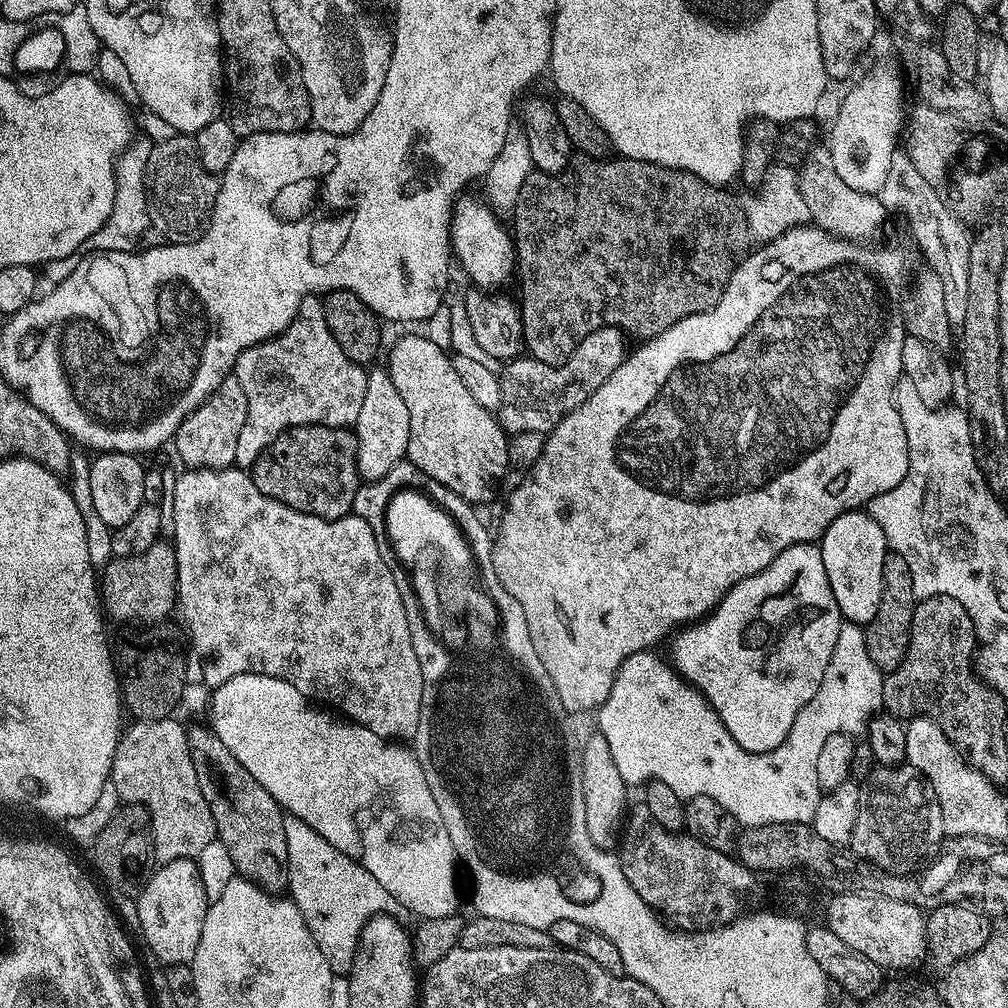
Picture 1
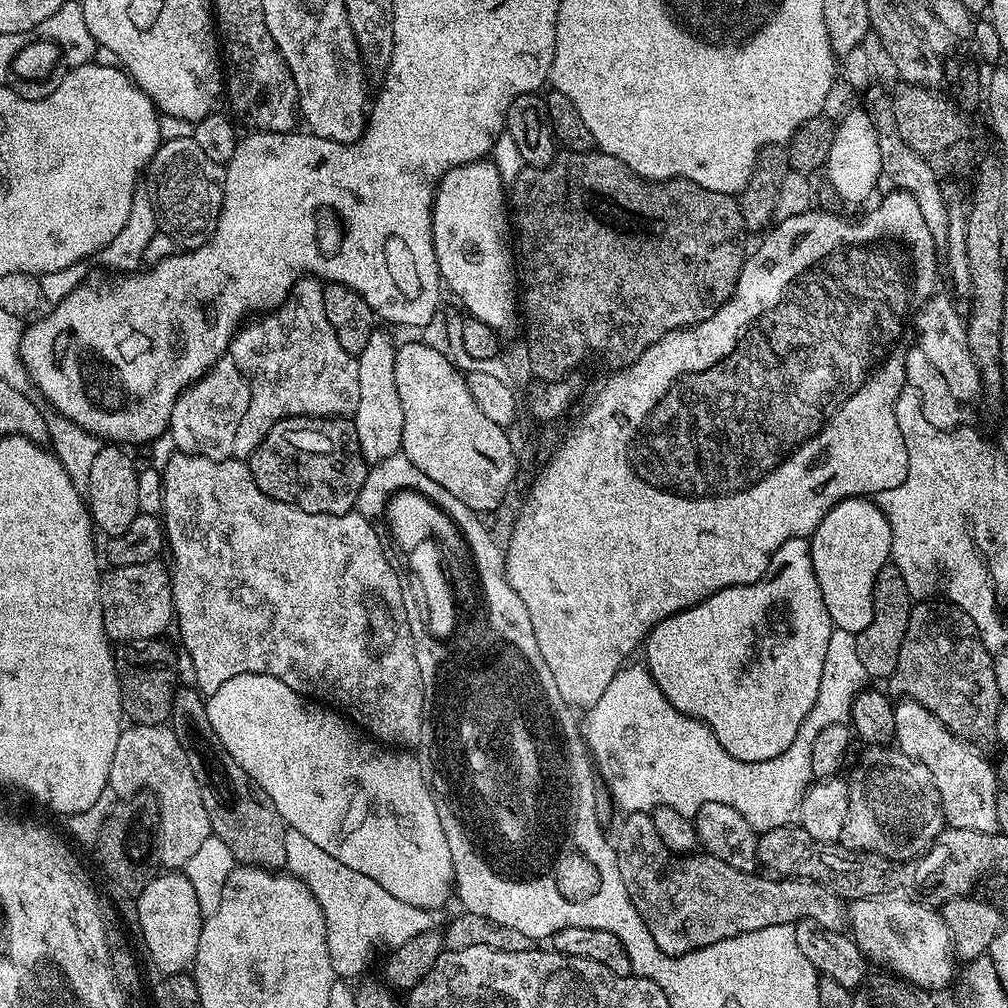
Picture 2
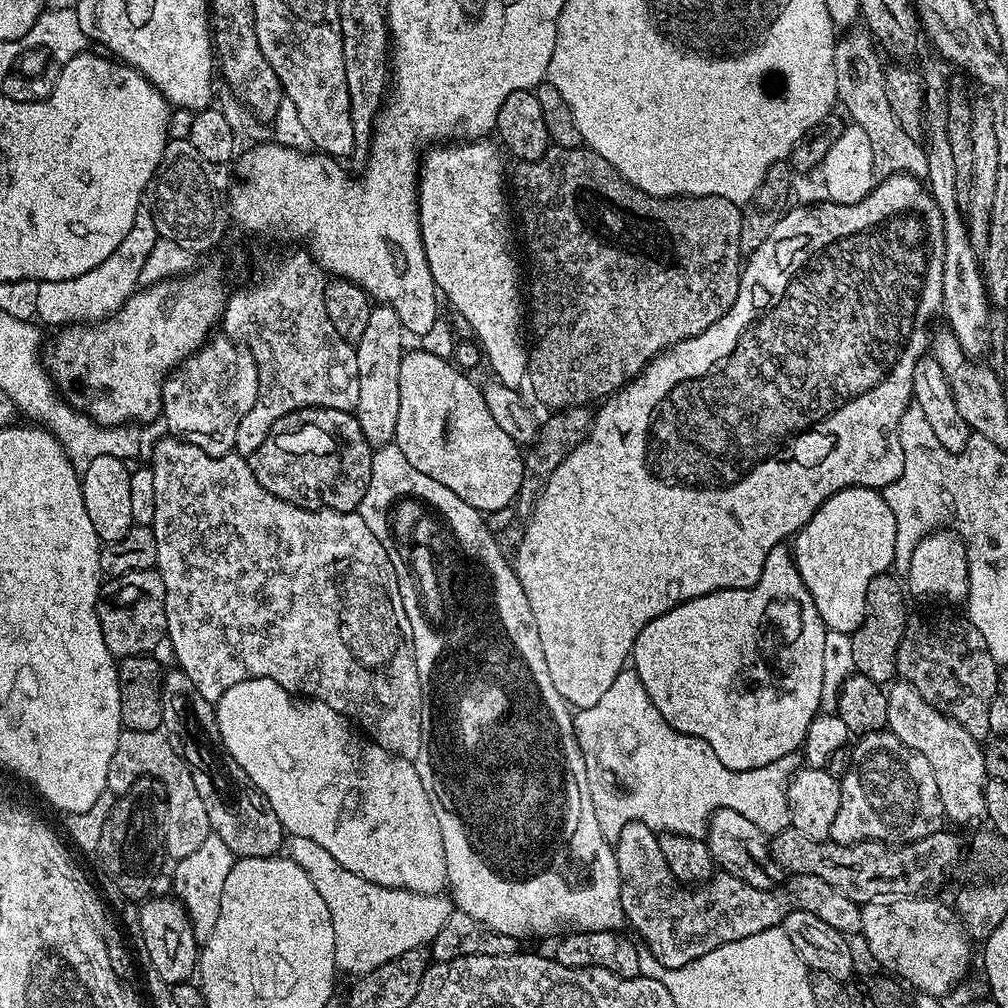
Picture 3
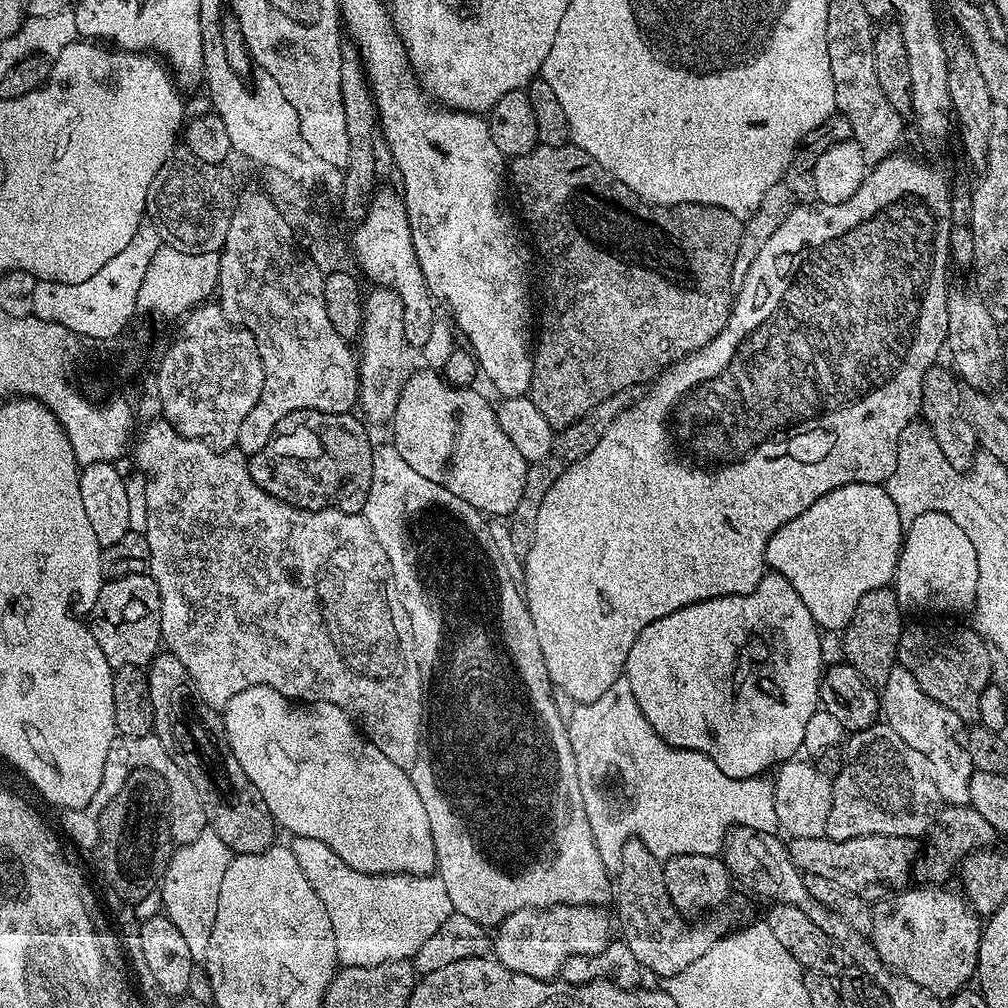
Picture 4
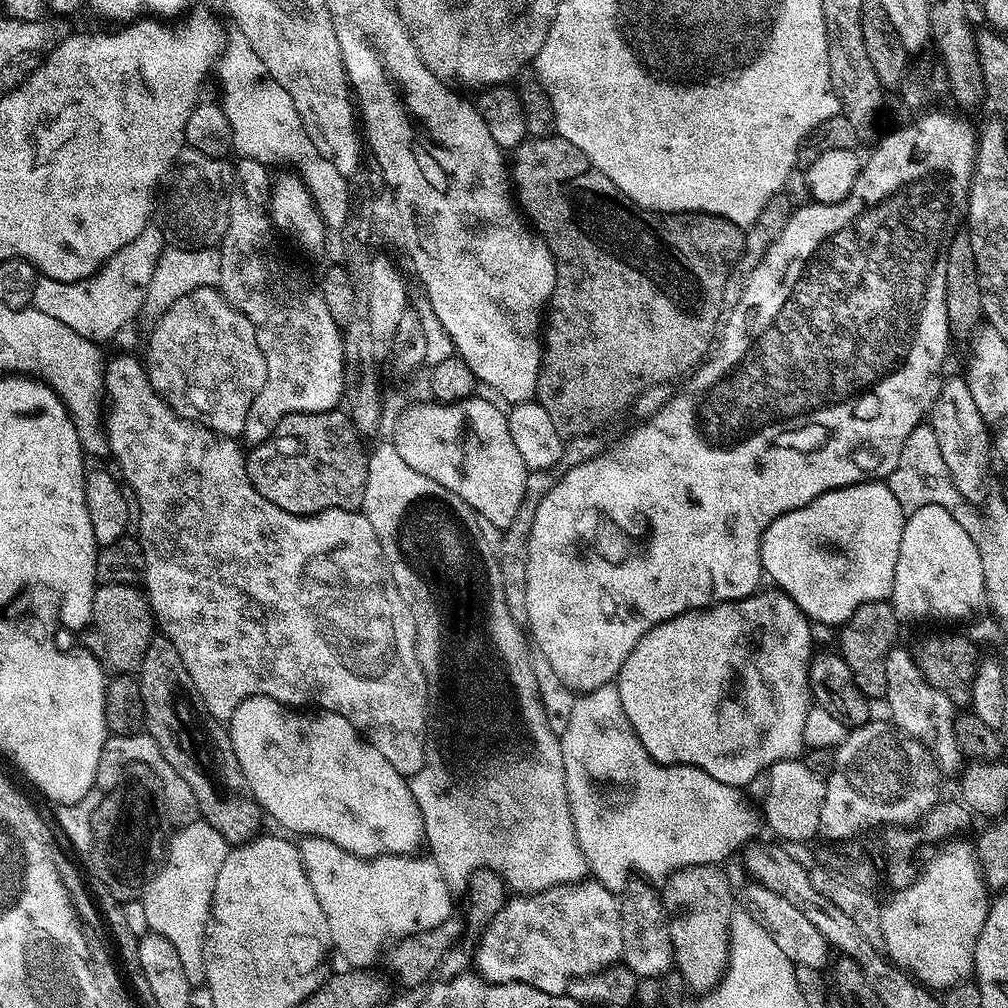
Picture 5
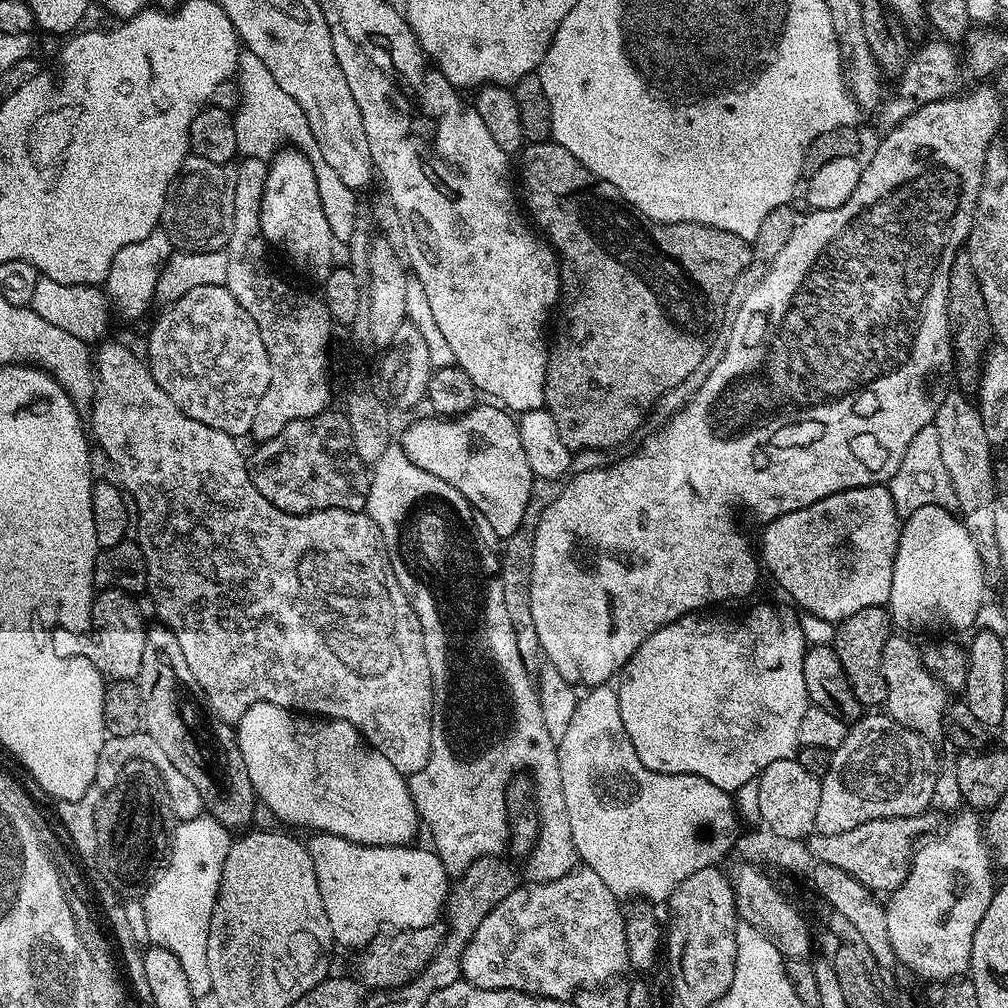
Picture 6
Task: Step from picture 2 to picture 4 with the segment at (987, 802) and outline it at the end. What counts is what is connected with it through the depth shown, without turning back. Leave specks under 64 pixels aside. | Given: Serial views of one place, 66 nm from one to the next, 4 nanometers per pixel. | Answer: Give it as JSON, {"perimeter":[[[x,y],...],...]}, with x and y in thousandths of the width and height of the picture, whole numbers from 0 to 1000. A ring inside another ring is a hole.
{"perimeter":[[[888,662],[883,665],[883,673],[872,684],[873,705],[882,722],[900,736],[907,740],[911,748],[919,751],[923,756],[923,764],[927,768],[927,780],[931,780],[931,788],[938,799],[963,799],[962,774],[965,768],[964,753],[960,743],[960,727],[958,715],[950,712],[946,704],[938,704],[935,696],[927,696],[903,665]]]}

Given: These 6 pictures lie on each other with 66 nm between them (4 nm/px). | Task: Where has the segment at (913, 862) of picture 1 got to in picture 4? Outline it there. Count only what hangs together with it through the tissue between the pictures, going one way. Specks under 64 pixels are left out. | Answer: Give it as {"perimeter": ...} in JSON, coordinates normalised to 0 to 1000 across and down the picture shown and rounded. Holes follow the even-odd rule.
{"perimeter":[[[877,716],[865,718],[854,726],[844,727],[836,744],[837,753],[832,759],[833,767],[825,774],[823,808],[819,812],[817,828],[822,833],[842,833],[867,827],[913,831],[916,825],[916,829],[924,826],[925,818],[935,803],[935,795],[931,780],[927,780],[927,768],[919,751],[911,748],[907,740],[895,736],[895,732],[891,732],[891,728],[887,728],[887,724]]]}

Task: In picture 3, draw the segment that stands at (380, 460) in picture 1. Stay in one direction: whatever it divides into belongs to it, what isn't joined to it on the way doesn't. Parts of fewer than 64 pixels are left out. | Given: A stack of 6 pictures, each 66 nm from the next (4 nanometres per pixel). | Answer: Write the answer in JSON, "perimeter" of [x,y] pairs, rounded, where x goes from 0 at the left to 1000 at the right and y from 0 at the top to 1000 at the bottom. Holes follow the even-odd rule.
{"perimeter":[[[374,301],[367,308],[363,328],[351,343],[355,355],[355,403],[351,412],[370,442],[390,439],[395,423],[395,367],[403,348],[397,313],[385,302]]]}

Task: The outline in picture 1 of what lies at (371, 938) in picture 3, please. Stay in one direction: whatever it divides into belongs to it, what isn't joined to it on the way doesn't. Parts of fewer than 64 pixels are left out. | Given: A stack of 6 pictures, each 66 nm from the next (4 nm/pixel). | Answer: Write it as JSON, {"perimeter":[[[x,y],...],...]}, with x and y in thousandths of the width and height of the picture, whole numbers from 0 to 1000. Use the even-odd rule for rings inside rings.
{"perimeter":[[[283,809],[284,847],[286,848],[286,880],[288,892],[300,903],[312,935],[323,946],[330,965],[344,966],[349,963],[349,951],[353,939],[366,913],[378,907],[393,907],[397,896],[391,892],[357,857],[339,843],[331,843],[323,831],[294,810]]]}

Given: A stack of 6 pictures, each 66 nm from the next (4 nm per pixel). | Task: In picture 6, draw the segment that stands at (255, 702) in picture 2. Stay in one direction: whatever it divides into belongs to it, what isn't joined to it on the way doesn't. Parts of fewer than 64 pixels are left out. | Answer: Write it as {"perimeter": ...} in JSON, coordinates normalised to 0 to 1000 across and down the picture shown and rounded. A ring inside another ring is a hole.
{"perimeter":[[[252,696],[232,719],[232,725],[250,782],[257,797],[273,813],[275,810],[294,821],[310,821],[306,823],[311,826],[326,825],[364,841],[405,839],[412,834],[413,820],[418,820],[419,814],[401,767],[387,760],[386,754],[374,742],[368,742],[347,716],[295,708],[289,702],[272,700],[272,696]]]}

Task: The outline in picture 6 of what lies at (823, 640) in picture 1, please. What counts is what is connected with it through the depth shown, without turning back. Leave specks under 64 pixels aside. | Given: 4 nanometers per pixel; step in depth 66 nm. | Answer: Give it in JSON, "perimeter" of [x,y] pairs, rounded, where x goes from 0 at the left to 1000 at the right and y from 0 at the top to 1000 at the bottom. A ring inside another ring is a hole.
{"perimeter":[[[754,599],[751,603],[744,604],[739,609],[738,615],[732,616],[731,619],[722,611],[702,610],[706,609],[684,609],[649,625],[649,629],[645,629],[645,633],[641,633],[641,637],[637,637],[637,641],[633,641],[633,645],[629,645],[626,653],[619,658],[613,671],[615,679],[613,678],[611,683],[611,691],[613,700],[617,704],[617,720],[621,720],[623,734],[640,761],[657,768],[694,769],[696,772],[700,772],[701,776],[706,776],[708,780],[714,781],[716,785],[729,788],[734,781],[740,779],[740,776],[753,771],[754,767],[760,764],[760,760],[764,760],[764,756],[785,754],[795,741],[792,723],[796,717],[796,708],[800,708],[800,704],[804,700],[800,688],[800,673],[796,673],[796,657],[800,646],[798,626],[794,620],[794,611],[790,607],[788,609],[784,604],[773,603],[770,599]],[[655,714],[675,714],[675,723],[671,726],[671,739],[667,742],[671,754],[655,754],[655,738],[651,735],[651,726],[655,726],[659,722],[659,718]]]}

